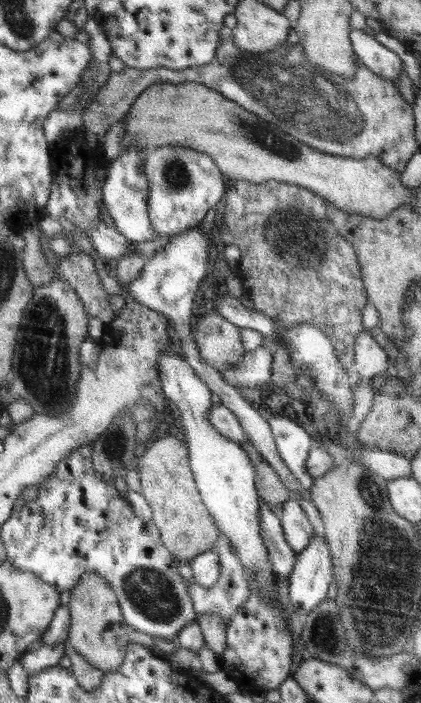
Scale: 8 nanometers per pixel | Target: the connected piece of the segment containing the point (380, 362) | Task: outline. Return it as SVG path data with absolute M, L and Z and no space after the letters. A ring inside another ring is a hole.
M370 331L361 332L354 345L354 369L358 371L363 382L370 382L376 374L392 373L395 365L391 363L384 349L376 343Z

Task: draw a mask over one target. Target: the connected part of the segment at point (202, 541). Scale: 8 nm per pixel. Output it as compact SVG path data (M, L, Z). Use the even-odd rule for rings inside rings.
M166 432L150 441L144 454L134 463L140 480L139 492L152 509L151 521L157 526L162 544L179 563L192 562L198 554L210 551L213 542L221 536L201 494L189 466L186 442Z

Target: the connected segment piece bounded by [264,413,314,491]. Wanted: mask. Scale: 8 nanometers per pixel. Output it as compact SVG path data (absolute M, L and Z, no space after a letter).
M282 413L278 416L264 414L264 418L270 425L280 458L294 474L294 478L300 482L300 486L310 491L314 479L306 471L306 460L314 440L303 427Z

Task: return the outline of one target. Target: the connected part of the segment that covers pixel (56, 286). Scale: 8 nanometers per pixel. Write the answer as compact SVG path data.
M57 276L50 283L34 287L30 303L26 305L18 327L14 359L10 370L12 384L6 392L5 401L11 403L18 398L24 398L34 409L34 414L58 415L66 411L76 397L76 387L82 369L79 362L80 345L88 334L88 320L89 316L83 308L83 302L68 282L64 282Z

